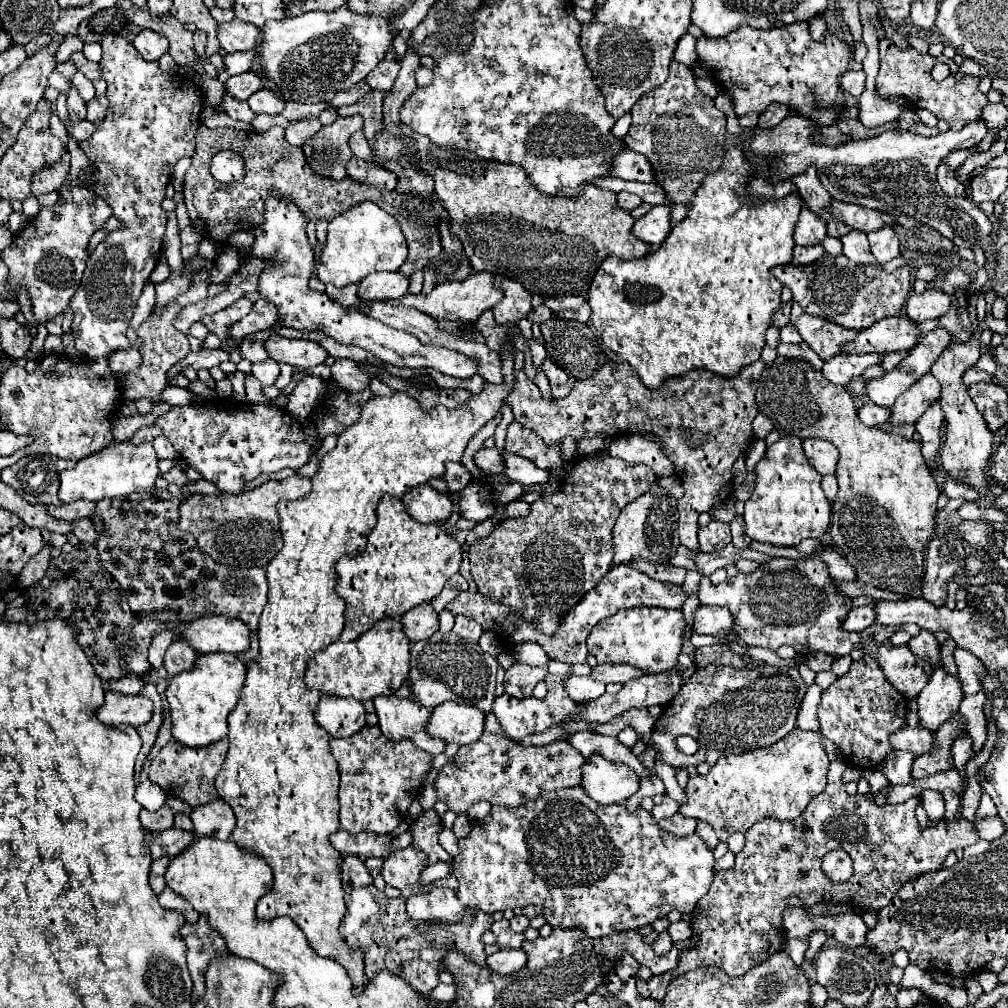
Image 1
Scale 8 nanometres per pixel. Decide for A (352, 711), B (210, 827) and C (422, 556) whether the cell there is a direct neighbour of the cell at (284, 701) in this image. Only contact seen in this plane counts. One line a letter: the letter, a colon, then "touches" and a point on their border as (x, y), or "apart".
A: touches (315, 719)
B: touches (233, 812)
C: touches (353, 555)

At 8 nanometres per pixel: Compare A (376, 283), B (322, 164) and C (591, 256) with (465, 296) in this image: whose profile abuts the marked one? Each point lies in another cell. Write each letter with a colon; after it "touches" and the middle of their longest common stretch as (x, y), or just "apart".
A: touches (398, 298)
B: apart
C: touches (484, 271)

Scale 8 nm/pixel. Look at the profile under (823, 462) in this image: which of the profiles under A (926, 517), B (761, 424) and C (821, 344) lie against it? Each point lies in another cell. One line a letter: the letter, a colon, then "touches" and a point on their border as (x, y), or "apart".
A: touches (830, 443)
B: apart
C: apart

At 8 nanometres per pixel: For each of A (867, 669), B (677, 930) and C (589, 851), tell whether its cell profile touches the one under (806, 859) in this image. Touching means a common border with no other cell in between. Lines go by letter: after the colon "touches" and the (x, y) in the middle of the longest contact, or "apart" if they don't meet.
A: touches (843, 761)
B: touches (691, 929)
C: touches (706, 893)

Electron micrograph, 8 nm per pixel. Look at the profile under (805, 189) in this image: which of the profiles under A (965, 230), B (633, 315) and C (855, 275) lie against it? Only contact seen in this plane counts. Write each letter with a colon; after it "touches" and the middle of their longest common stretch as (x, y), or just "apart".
A: touches (817, 176)
B: touches (800, 197)
C: apart

